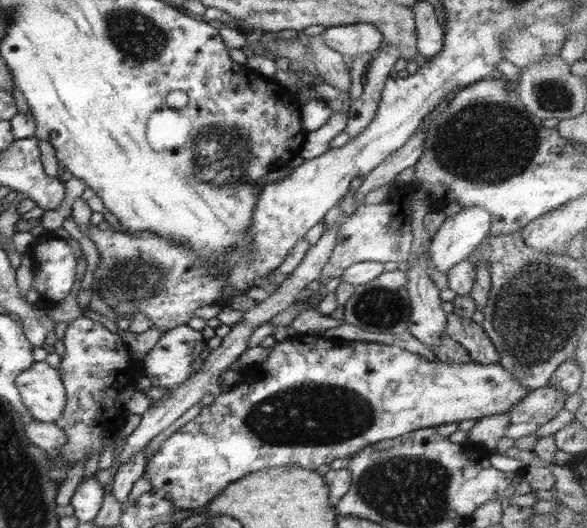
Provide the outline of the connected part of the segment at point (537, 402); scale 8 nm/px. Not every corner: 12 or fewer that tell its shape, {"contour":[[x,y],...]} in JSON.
{"contour":[[531,390],[510,409],[506,436],[536,432],[562,410],[569,394]]}

